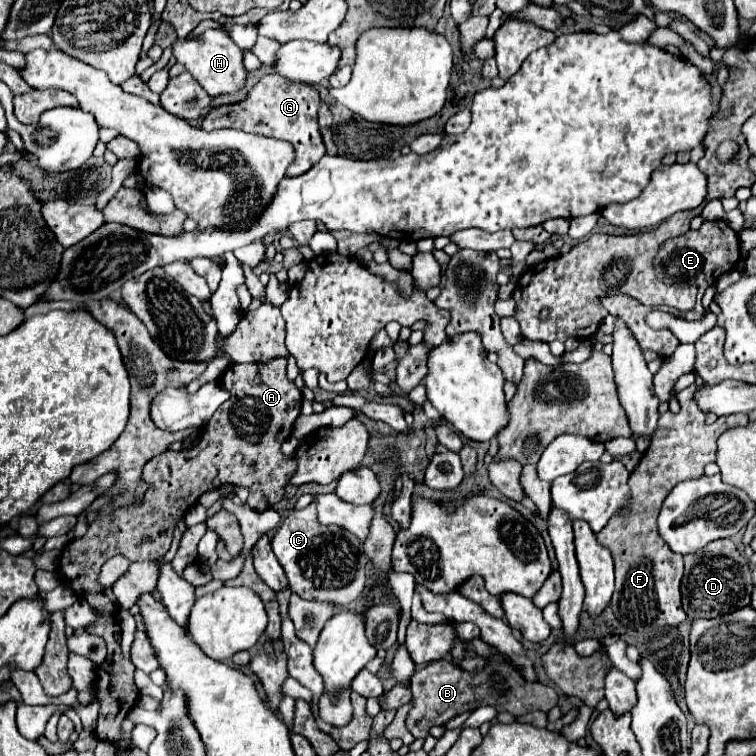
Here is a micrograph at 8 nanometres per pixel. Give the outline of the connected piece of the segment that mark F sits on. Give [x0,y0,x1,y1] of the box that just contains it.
[597,385,749,633]

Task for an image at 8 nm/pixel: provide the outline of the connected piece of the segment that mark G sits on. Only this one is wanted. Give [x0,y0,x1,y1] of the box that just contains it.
[203,75,325,177]

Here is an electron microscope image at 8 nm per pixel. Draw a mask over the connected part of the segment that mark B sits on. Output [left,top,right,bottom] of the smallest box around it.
[407,659,557,737]

